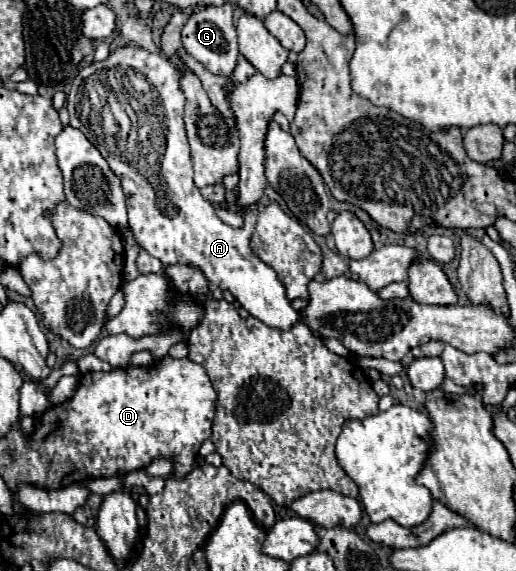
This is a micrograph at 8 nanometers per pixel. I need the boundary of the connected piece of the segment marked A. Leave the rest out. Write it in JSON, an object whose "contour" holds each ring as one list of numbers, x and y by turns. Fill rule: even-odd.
{"contour":[[126,46,126,48,118,48,116,52,112,52,104,62,100,64,90,64,88,68,80,70,78,76,72,82,72,90,66,98,66,106,70,110,70,126,78,128,86,134,86,138,102,152,102,156,106,158,106,162,110,164,112,172,122,180,122,188,126,192,126,196,130,200,126,200,128,204,128,220,130,220,130,228,134,230,134,236,138,240,138,246,142,246,144,250,148,250,152,256,156,256,164,266,170,264,192,264,198,266,204,276,208,278,208,282,220,286,222,290,230,290,234,294,234,298,240,302,240,306,244,306,254,318,262,320,266,326,272,328,280,328,280,330,290,330,294,324,302,322,304,316,302,312,294,310,290,300,286,298,286,290,282,286,282,282,278,280,276,272,264,264,260,258,256,258,250,250,250,239,254,232,255,223,259,213,259,203,251,205,244,214,244,224,241,228,232,228,228,224,224,224,218,216,214,206,202,198,200,190,196,188,196,184,192,182,192,160,190,160,190,146,188,146,188,138,186,138,186,130,184,130,184,120,182,120,182,110,184,110,184,94,180,90,180,72,178,68,168,62,166,58,162,58,160,54,152,54,144,48,134,48,134,46],[96,70,108,70,112,74,118,74,122,70,134,70,144,74,144,78,148,80,150,88,156,90,156,98,146,98,140,94,132,94,132,112,134,112,134,122,132,128,126,136,126,140,122,138,112,138,106,142,106,138,96,140,96,128,90,124,90,114,100,114,98,106,94,106,92,98,90,98,90,78,86,78,86,72,96,74]]}

